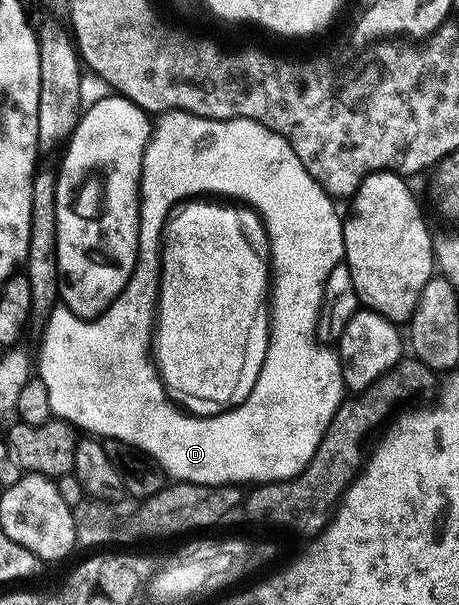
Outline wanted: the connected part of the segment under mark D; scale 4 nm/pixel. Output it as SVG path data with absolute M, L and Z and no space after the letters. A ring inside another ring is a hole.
M170 110L163 112L155 120L152 128L152 138L144 148L142 157L142 173L140 174L140 224L138 225L138 257L134 265L134 273L130 273L130 281L126 281L126 289L118 293L118 297L101 315L94 319L79 319L69 307L57 305L46 316L48 323L44 327L44 336L40 339L40 359L38 355L38 378L46 385L46 394L50 397L50 409L53 416L72 424L81 432L101 440L117 439L123 443L129 443L132 447L142 449L150 453L159 461L161 467L173 480L181 483L239 483L241 485L259 485L261 483L277 483L279 479L292 479L314 457L314 453L320 448L322 437L330 425L336 411L346 398L346 388L342 377L342 365L340 356L331 346L323 345L316 340L316 322L319 311L323 305L323 291L326 289L326 279L330 271L342 262L344 257L344 224L342 215L336 212L333 196L324 190L314 177L298 161L298 153L278 133L266 129L253 119L207 119L198 117L189 111ZM233 195L236 199L245 199L250 206L256 207L258 214L264 218L264 227L268 230L268 243L276 255L284 255L284 259L271 260L270 263L270 322L268 324L268 348L266 349L266 361L258 373L258 381L254 381L254 389L250 389L246 401L242 401L237 407L229 411L221 411L218 415L201 417L181 409L170 398L164 389L164 383L160 380L160 372L157 371L154 362L154 328L158 318L158 304L160 302L160 257L162 254L162 240L164 238L164 224L168 222L168 214L172 208L193 197L228 197Z

